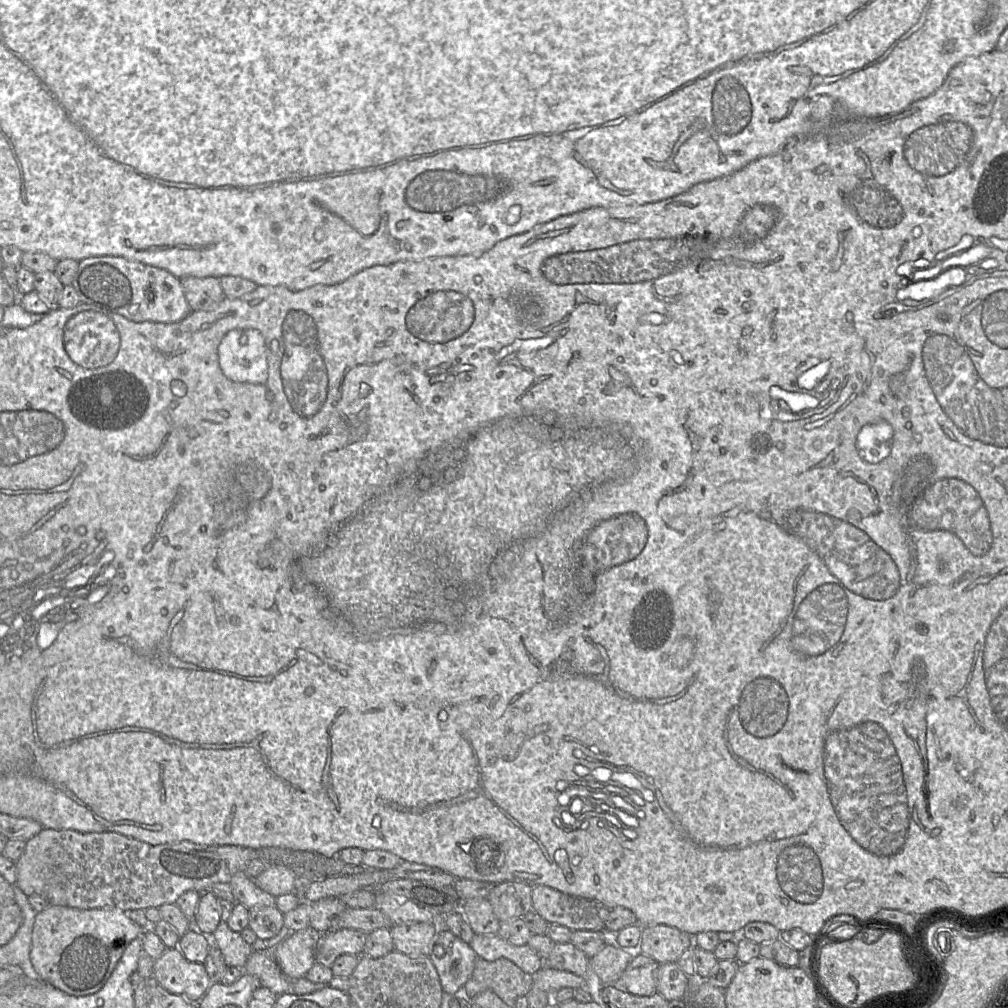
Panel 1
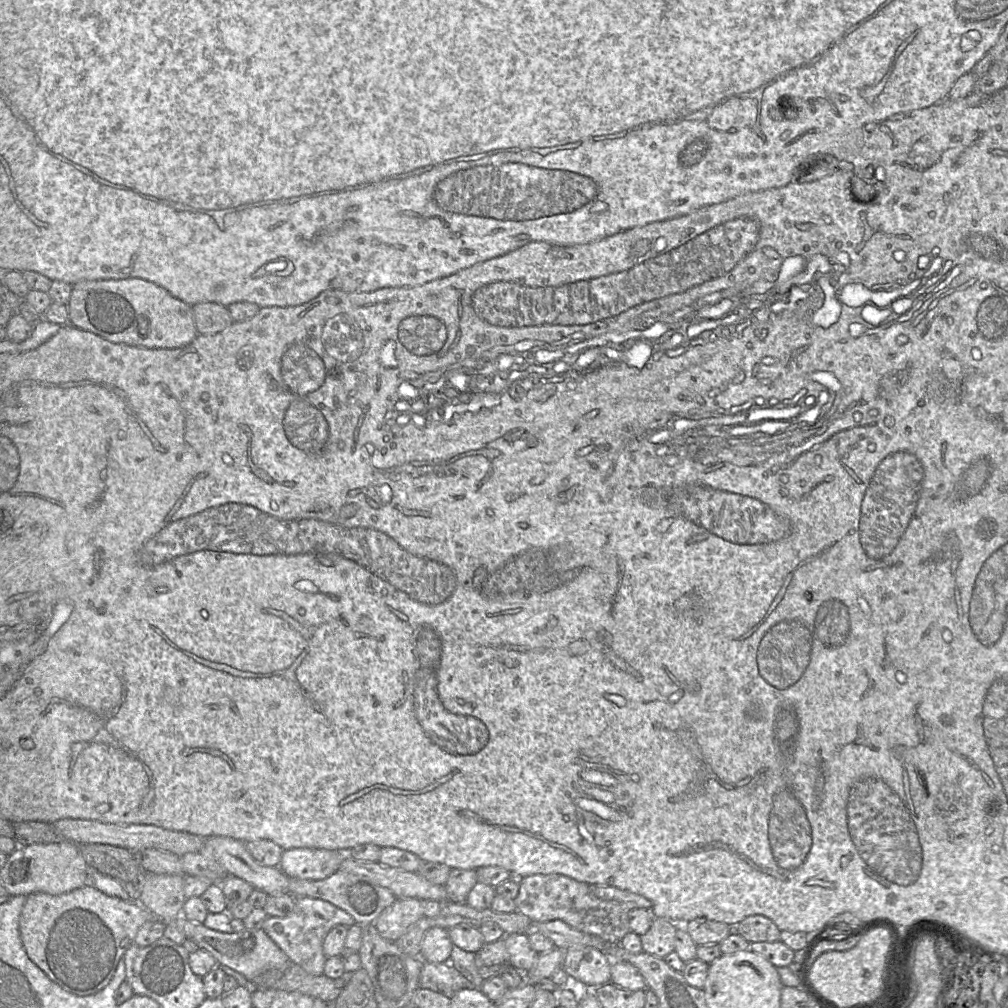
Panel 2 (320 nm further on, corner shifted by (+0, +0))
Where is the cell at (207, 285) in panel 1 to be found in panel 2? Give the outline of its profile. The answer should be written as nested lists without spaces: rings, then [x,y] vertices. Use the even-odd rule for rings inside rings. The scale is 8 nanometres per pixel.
[[[215,302],[192,305],[196,330],[200,335],[211,335],[227,329],[234,321],[227,307]]]

